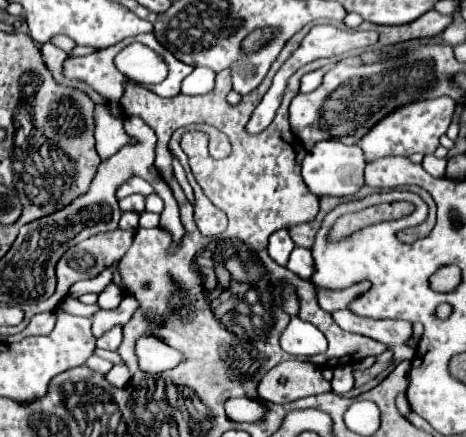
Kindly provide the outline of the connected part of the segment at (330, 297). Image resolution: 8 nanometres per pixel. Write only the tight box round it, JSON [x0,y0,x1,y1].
[317,280,371,312]

